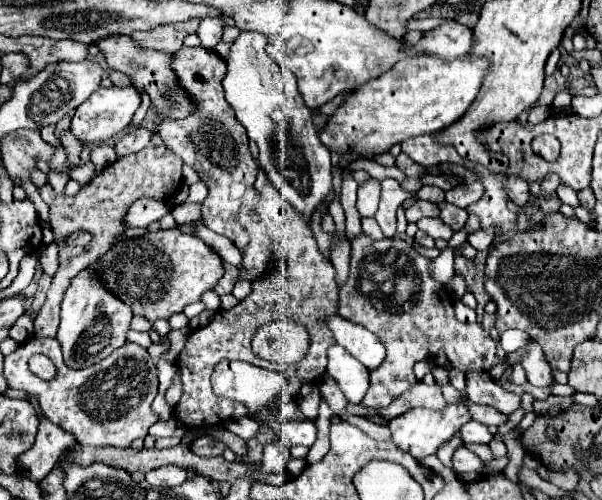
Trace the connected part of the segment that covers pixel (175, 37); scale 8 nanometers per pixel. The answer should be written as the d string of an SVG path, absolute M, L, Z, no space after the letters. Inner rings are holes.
M192 18L192 20L180 22L180 24L162 24L162 26L152 28L152 30L132 32L132 38L144 48L172 54L172 52L178 52L182 48L182 40L188 34L196 32L198 24L200 24L200 18Z

